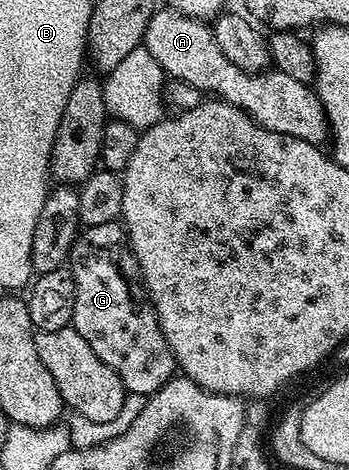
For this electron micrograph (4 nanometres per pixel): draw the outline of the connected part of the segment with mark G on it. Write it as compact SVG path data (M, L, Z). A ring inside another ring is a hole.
M120 221L87 226L78 233L67 263L75 280L75 308L71 325L79 332L79 336L83 336L83 340L87 340L87 344L91 344L91 352L95 352L95 356L99 356L99 360L103 360L103 364L107 364L107 368L111 368L111 372L119 376L128 393L148 396L161 390L163 384L167 384L174 377L175 363L171 348L161 331L157 313L152 305L144 301L141 303L133 295L124 272L117 267L117 261L121 258L121 246L123 250L126 242L125 227Z

